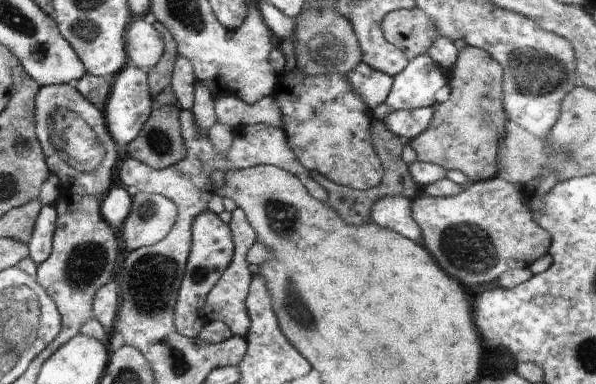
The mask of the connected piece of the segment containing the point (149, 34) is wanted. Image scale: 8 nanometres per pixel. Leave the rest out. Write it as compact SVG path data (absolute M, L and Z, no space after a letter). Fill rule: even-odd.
M143 17L133 18L126 29L126 54L128 65L148 71L161 59L164 43L153 24Z

